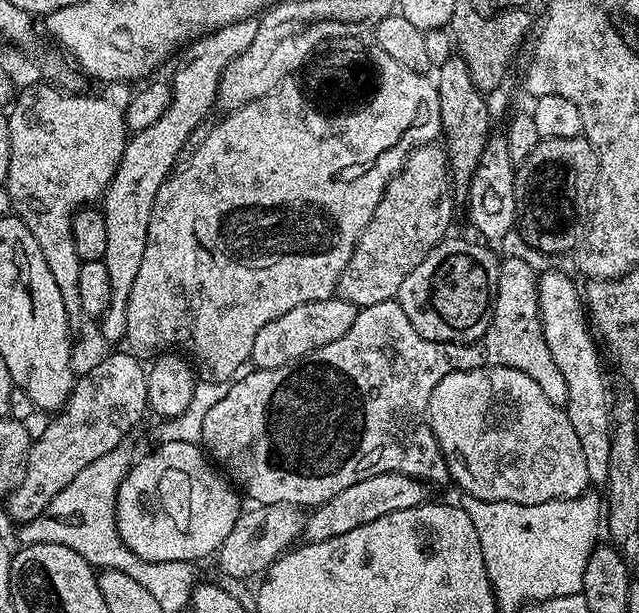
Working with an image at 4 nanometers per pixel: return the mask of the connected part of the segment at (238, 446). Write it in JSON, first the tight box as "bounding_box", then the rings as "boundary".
{"bounding_box":[201,256,568,507],"boundary":[[[501,256],[500,266],[498,267],[498,291],[496,292],[496,302],[490,319],[490,327],[486,327],[486,331],[478,340],[471,343],[431,341],[422,335],[418,335],[418,331],[414,331],[414,323],[410,323],[410,319],[406,319],[406,311],[402,311],[399,300],[393,299],[363,306],[357,312],[354,323],[350,323],[350,331],[346,331],[346,335],[342,335],[342,339],[334,339],[334,343],[326,343],[326,347],[318,347],[313,353],[309,353],[304,360],[292,361],[288,365],[283,365],[280,369],[253,368],[252,373],[246,374],[247,372],[245,372],[243,375],[237,376],[229,384],[226,395],[222,396],[222,399],[214,404],[210,411],[206,412],[206,419],[203,420],[201,442],[207,456],[229,478],[235,481],[236,477],[237,482],[235,481],[235,484],[241,490],[244,488],[248,492],[249,502],[257,505],[286,503],[287,505],[299,505],[301,507],[315,507],[326,503],[326,499],[334,499],[334,495],[338,495],[338,491],[351,487],[353,483],[359,483],[361,479],[370,479],[370,475],[382,475],[383,473],[410,475],[432,487],[449,484],[448,461],[438,447],[438,439],[434,439],[434,431],[428,426],[426,416],[430,395],[434,391],[434,387],[438,387],[438,383],[443,377],[450,375],[457,369],[482,369],[486,365],[501,365],[502,367],[522,371],[522,375],[530,375],[530,379],[534,379],[534,383],[538,383],[538,387],[542,387],[542,392],[546,395],[546,399],[550,399],[550,403],[561,407],[568,404],[566,379],[562,376],[562,370],[554,364],[554,358],[550,356],[550,350],[546,347],[546,335],[542,335],[542,319],[538,311],[539,282],[538,269],[535,269],[526,258]]]}

